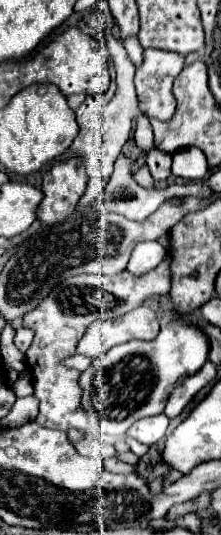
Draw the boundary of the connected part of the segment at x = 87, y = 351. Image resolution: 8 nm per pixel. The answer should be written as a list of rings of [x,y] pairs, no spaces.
[[[144,303],[130,313],[124,313],[116,319],[98,319],[80,339],[78,353],[88,357],[100,357],[114,345],[132,341],[132,339],[154,339],[158,335],[158,315]]]

